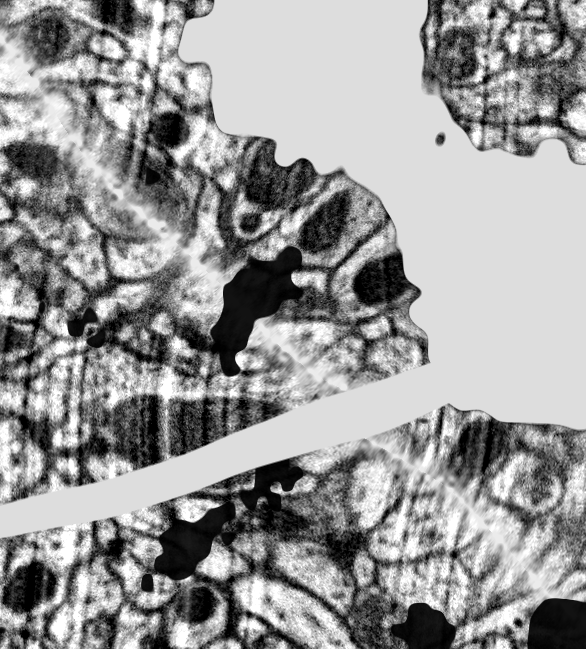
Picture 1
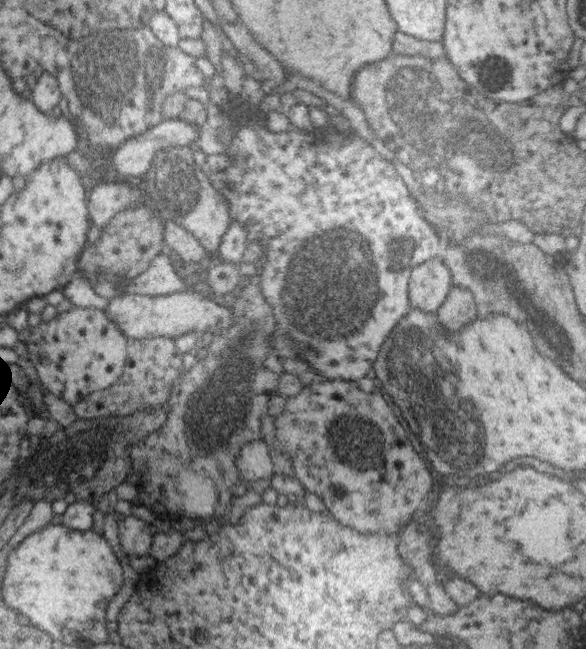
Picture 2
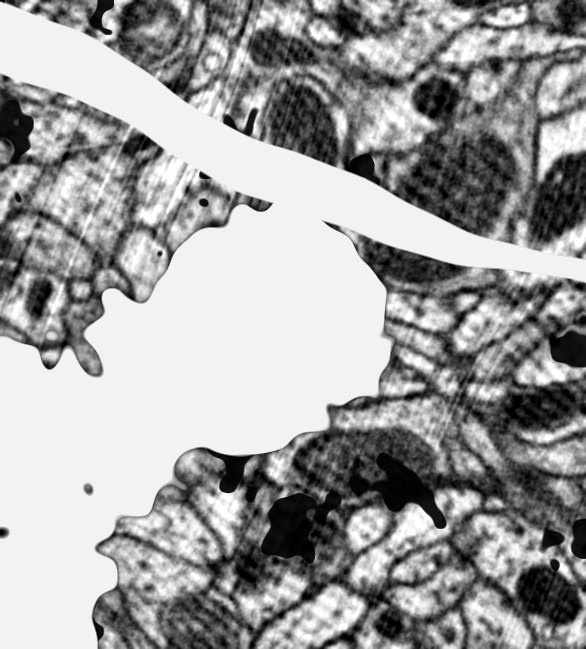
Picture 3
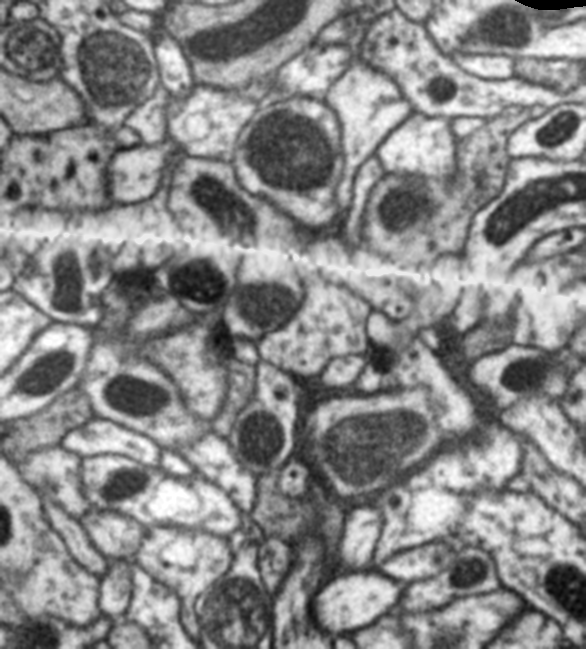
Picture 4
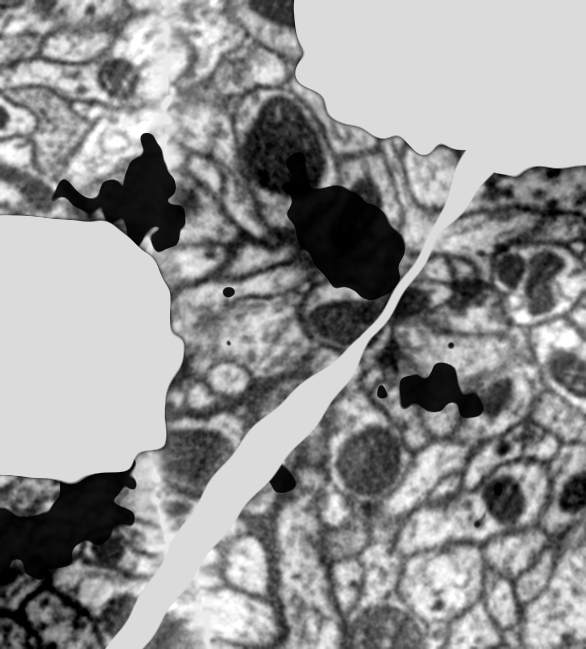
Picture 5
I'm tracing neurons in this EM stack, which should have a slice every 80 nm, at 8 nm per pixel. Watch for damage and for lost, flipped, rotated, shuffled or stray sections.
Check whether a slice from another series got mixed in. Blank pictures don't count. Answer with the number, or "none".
2

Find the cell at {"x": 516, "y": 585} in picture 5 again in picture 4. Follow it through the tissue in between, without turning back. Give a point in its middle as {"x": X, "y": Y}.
{"x": 77, "y": 538}

